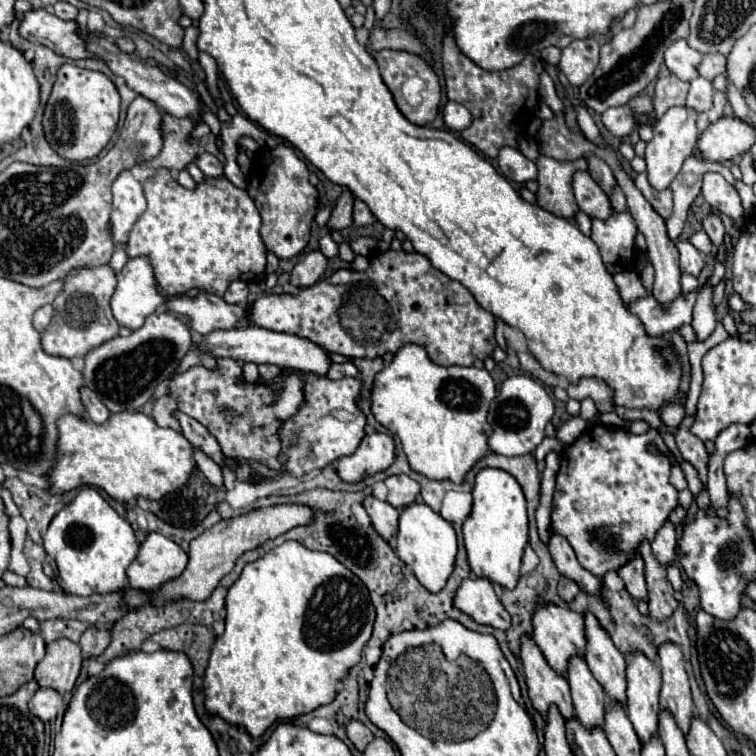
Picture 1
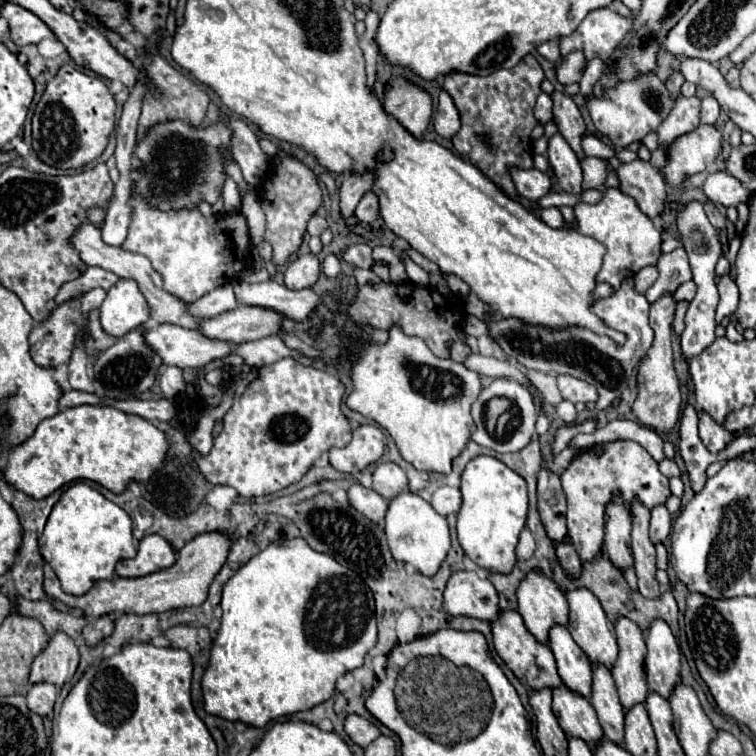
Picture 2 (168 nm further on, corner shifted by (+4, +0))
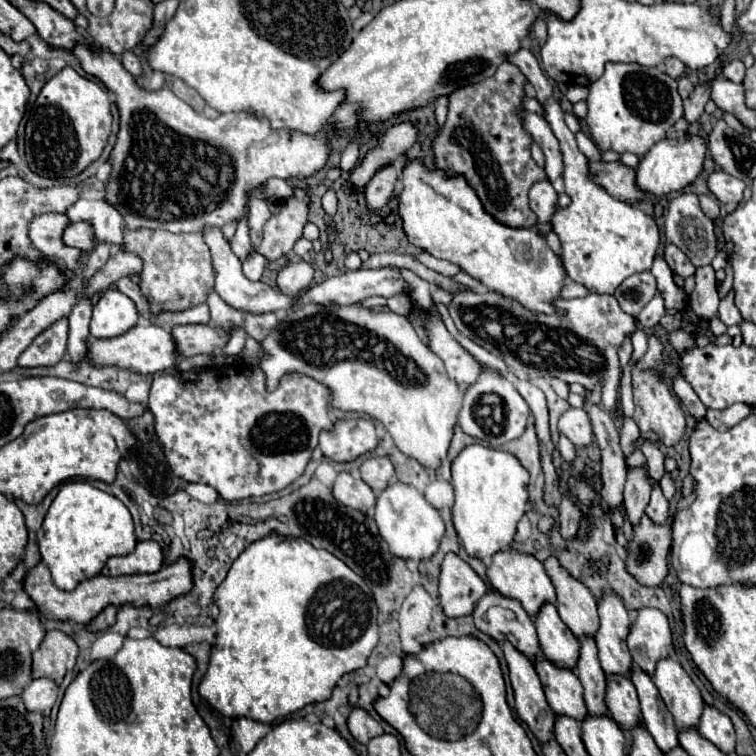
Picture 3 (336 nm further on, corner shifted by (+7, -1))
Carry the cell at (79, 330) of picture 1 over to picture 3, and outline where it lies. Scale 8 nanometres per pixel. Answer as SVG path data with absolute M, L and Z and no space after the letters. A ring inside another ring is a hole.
M59 319L53 327L43 329L33 343L19 355L19 367L49 367L63 359L67 349L67 319Z

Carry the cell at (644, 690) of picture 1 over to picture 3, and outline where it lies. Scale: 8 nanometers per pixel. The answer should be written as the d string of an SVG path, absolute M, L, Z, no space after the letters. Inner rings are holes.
M603 591L599 605L599 629L595 631L595 643L599 661L605 673L629 673L633 667L631 653L627 651L627 623L631 623L623 599L615 591Z

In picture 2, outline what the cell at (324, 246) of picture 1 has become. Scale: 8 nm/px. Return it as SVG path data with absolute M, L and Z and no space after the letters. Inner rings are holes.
M352 244L350 248L346 248L342 252L342 258L350 264L350 266L360 266L360 268L370 268L375 264L383 264L388 266L387 263L382 261L372 260L372 248L366 244Z

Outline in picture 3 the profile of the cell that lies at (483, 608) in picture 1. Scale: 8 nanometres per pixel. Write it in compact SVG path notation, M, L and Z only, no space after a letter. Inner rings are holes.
M447 553L441 563L439 595L447 617L471 615L475 603L487 593L485 581L455 553Z

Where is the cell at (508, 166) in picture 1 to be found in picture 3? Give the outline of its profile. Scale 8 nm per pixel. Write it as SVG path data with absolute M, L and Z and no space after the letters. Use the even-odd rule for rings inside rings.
M549 181L535 183L529 191L529 201L539 223L551 223L551 217L557 211L557 193L553 185Z

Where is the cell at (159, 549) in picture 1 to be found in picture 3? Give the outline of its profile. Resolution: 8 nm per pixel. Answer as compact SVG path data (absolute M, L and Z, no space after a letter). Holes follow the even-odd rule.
M139 541L135 551L123 557L111 557L103 575L119 577L119 575L139 575L139 573L157 573L163 567L163 551L157 541Z

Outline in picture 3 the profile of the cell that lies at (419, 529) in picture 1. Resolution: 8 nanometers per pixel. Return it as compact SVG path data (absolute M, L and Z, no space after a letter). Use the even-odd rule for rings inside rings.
M391 481L377 497L375 503L375 523L379 527L381 537L387 541L389 551L401 559L429 559L445 533L443 519L435 507L431 507L423 493L419 493L415 487L399 481Z

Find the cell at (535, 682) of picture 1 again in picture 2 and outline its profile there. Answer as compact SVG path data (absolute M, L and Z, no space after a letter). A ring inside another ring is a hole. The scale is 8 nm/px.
M500 612L498 620L492 622L492 636L494 636L494 646L500 654L500 658L506 662L506 666L514 672L514 676L518 680L524 680L524 684L530 690L542 690L542 688L560 688L562 680L558 676L556 670L556 662L554 662L554 654L548 646L540 644L524 626L522 616L518 612Z

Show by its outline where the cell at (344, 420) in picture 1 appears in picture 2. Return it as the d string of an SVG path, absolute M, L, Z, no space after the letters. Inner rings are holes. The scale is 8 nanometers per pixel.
M282 358L270 366L260 368L258 378L254 378L252 372L236 384L234 404L224 416L224 428L220 436L214 438L212 452L208 456L192 456L208 482L228 484L236 488L244 498L278 492L302 480L302 476L322 456L322 452L328 452L330 448L342 448L350 442L352 428L348 424L348 418L340 410L342 396L344 384L334 372L322 372L310 366L302 366L292 358Z

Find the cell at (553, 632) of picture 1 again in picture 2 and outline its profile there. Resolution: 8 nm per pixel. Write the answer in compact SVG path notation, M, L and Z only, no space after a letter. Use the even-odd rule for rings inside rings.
M532 570L518 586L518 614L534 638L548 646L548 636L554 626L566 626L570 606L566 596L542 572Z

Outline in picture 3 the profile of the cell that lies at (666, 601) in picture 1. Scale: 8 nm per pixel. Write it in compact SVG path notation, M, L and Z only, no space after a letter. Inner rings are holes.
M629 467L623 497L625 497L625 511L633 525L637 525L641 515L645 513L649 493L651 493L651 481L647 467Z

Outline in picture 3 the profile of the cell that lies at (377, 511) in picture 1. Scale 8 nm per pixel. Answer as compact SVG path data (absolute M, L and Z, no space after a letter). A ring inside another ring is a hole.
M339 473L333 483L333 497L343 503L345 507L357 509L367 513L371 507L375 507L375 495L367 483L361 479L353 479L349 473Z

